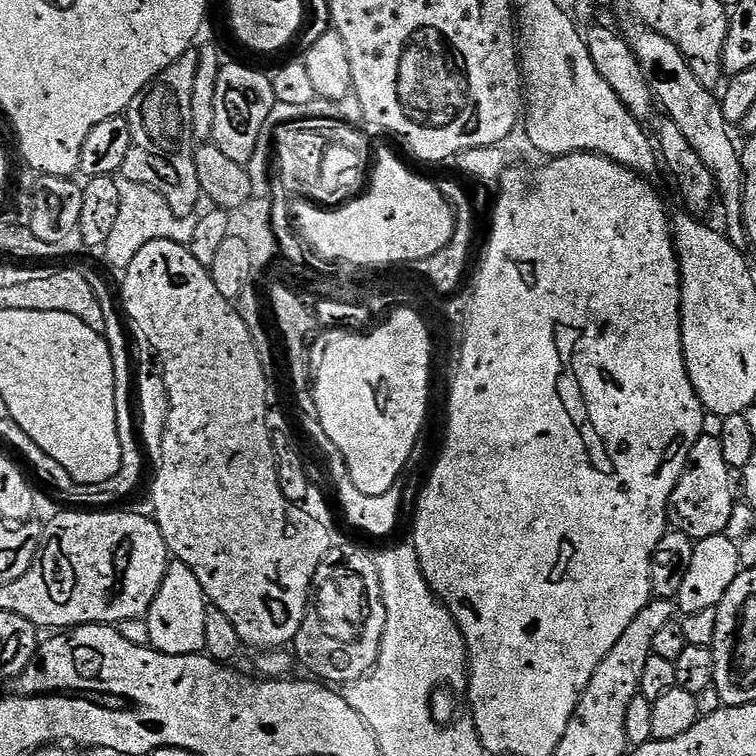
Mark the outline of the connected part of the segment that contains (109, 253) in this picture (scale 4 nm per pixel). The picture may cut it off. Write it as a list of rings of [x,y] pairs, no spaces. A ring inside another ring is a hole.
[[[123,174],[116,176],[116,185],[118,186],[118,218],[114,221],[114,231],[110,233],[110,238],[102,249],[102,255],[108,259],[109,266],[116,271],[116,274],[123,274],[130,266],[130,262],[134,262],[134,254],[138,254],[138,250],[142,250],[142,246],[146,246],[149,242],[169,240],[185,246],[191,245],[197,221],[195,215],[174,214],[166,198],[158,194],[158,190],[150,190],[150,186],[130,182],[130,178],[126,178]]]

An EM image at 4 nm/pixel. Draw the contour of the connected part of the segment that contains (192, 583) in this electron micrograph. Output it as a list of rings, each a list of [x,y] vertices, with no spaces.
[[[179,562],[169,563],[166,578],[154,598],[147,614],[149,643],[157,652],[171,656],[195,656],[204,652],[206,646],[206,614],[209,610],[202,582],[194,578],[194,570]]]

